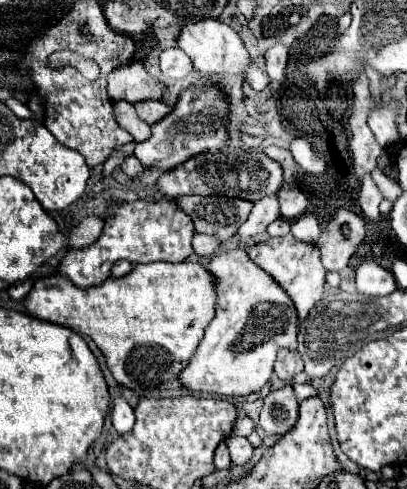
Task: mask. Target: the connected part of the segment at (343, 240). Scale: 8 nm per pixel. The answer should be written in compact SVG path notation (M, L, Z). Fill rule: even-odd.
M338 209L329 220L329 225L323 229L321 239L317 243L317 249L321 251L321 263L327 271L343 271L351 260L351 255L358 250L361 239L365 239L366 227L364 219L357 217L353 211L349 209ZM343 225L349 227L349 235L345 235L341 229Z

